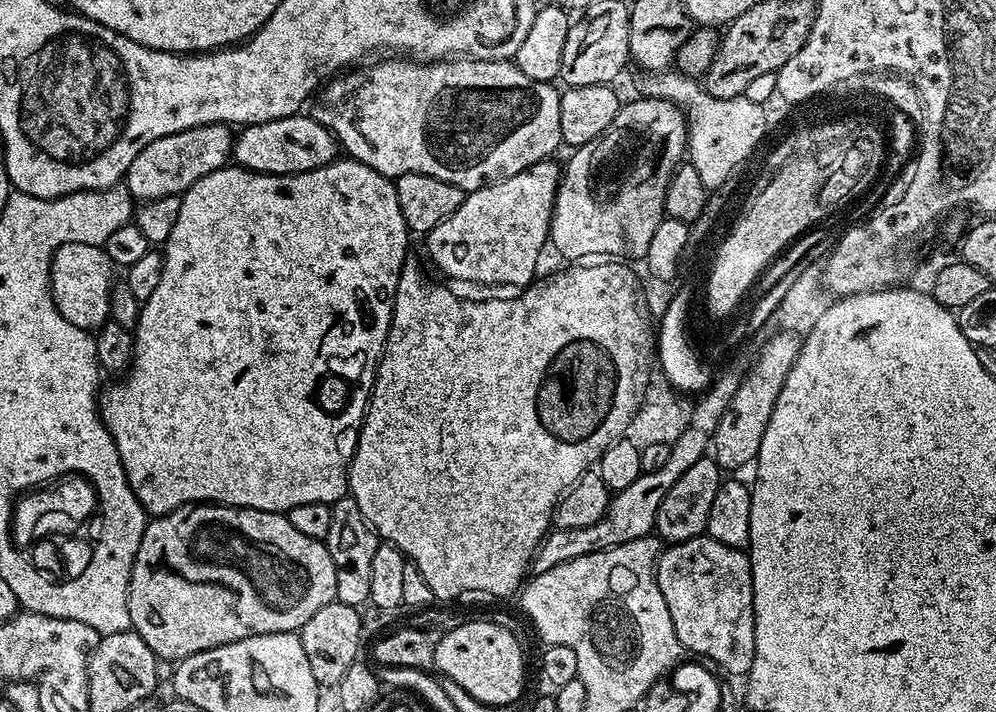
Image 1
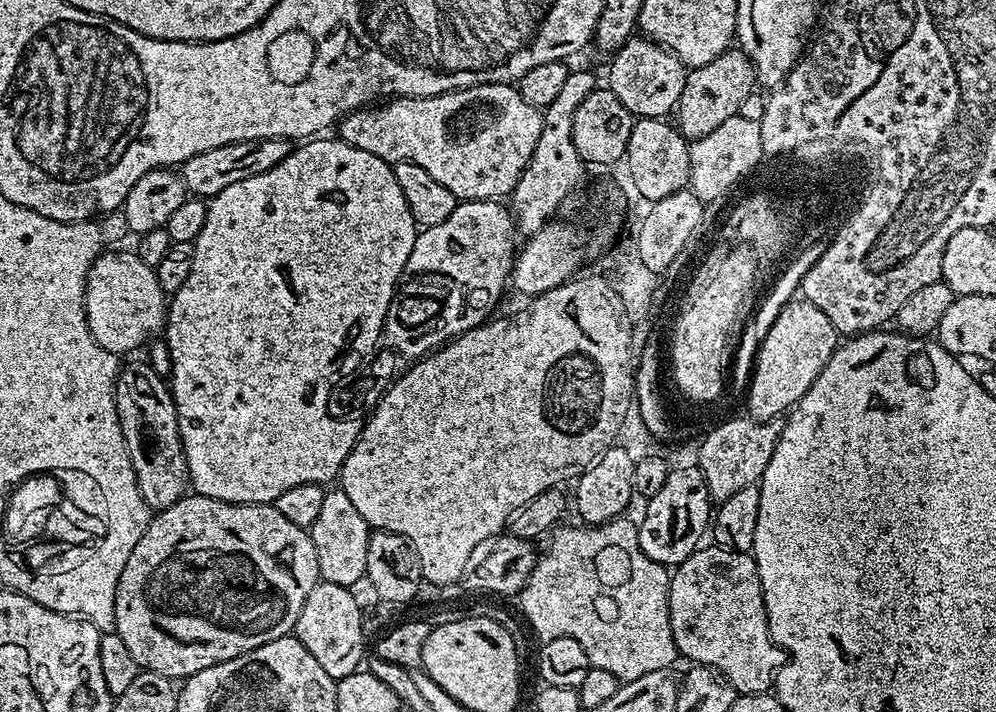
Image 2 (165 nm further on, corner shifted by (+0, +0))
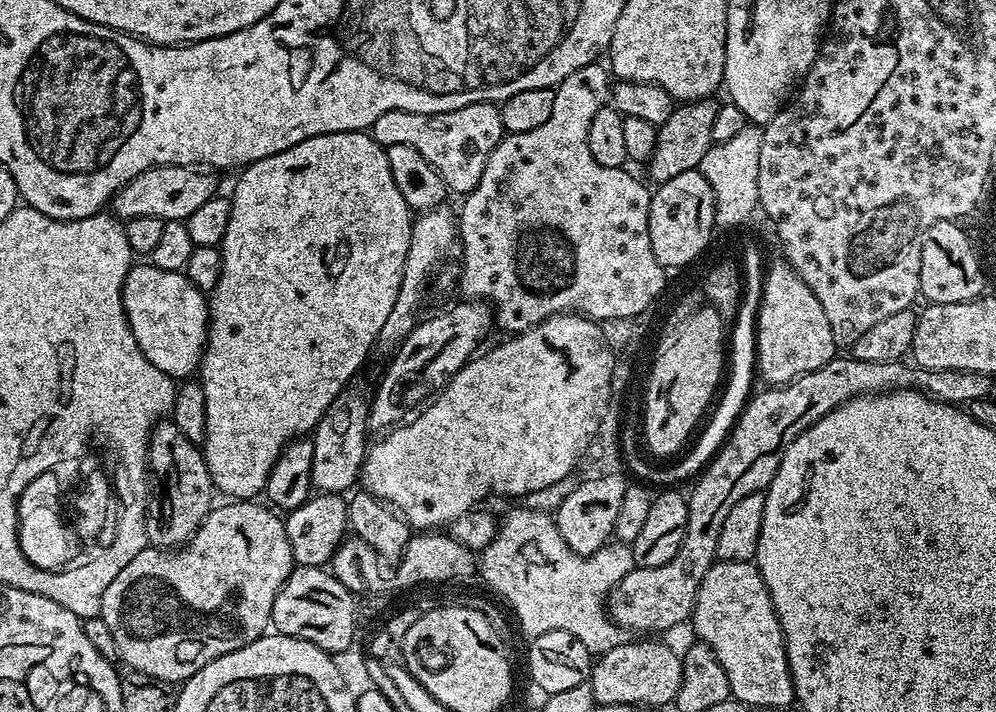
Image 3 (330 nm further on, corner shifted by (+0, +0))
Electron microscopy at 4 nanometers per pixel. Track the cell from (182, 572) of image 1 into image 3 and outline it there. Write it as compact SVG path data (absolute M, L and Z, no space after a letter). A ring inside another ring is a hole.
M238 500L224 503L228 504L213 507L196 533L183 545L184 580L172 576L172 560L168 557L171 555L166 554L165 549L149 546L141 550L138 558L122 566L117 583L106 586L99 616L106 626L110 626L116 651L121 657L157 656L164 660L167 656L180 656L179 679L185 681L198 674L202 666L222 658L222 654L242 650L242 646L269 631L274 598L278 598L294 567L284 521L271 507L256 504L260 502Z

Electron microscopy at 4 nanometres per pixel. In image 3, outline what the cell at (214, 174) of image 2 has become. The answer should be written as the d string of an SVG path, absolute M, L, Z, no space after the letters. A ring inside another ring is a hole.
M162 164L159 168L151 168L150 170L146 170L142 174L138 174L136 177L134 177L133 180L130 182L126 182L126 186L122 186L119 190L117 190L116 195L112 197L110 201L110 208L113 213L121 221L127 222L129 220L133 220L134 218L154 218L155 216L158 217L160 220L182 220L187 221L188 216L190 214L194 214L194 210L198 210L198 206L202 206L202 202L206 202L211 198L211 196L217 195L218 188L216 188L216 180L211 171L208 170L201 170L199 167L196 166L185 166L182 164Z

